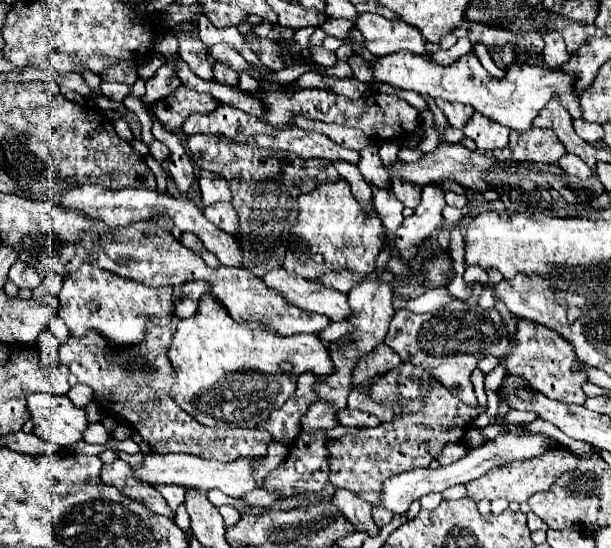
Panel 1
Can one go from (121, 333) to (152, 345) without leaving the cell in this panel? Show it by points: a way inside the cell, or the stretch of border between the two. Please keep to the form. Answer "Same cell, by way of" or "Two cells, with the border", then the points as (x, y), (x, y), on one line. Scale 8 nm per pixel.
Two cells, with the border (94, 330), (106, 336), (106, 339), (109, 339), (114, 345), (132, 346), (144, 340), (147, 331), (147, 320), (161, 324), (162, 327), (170, 324)

